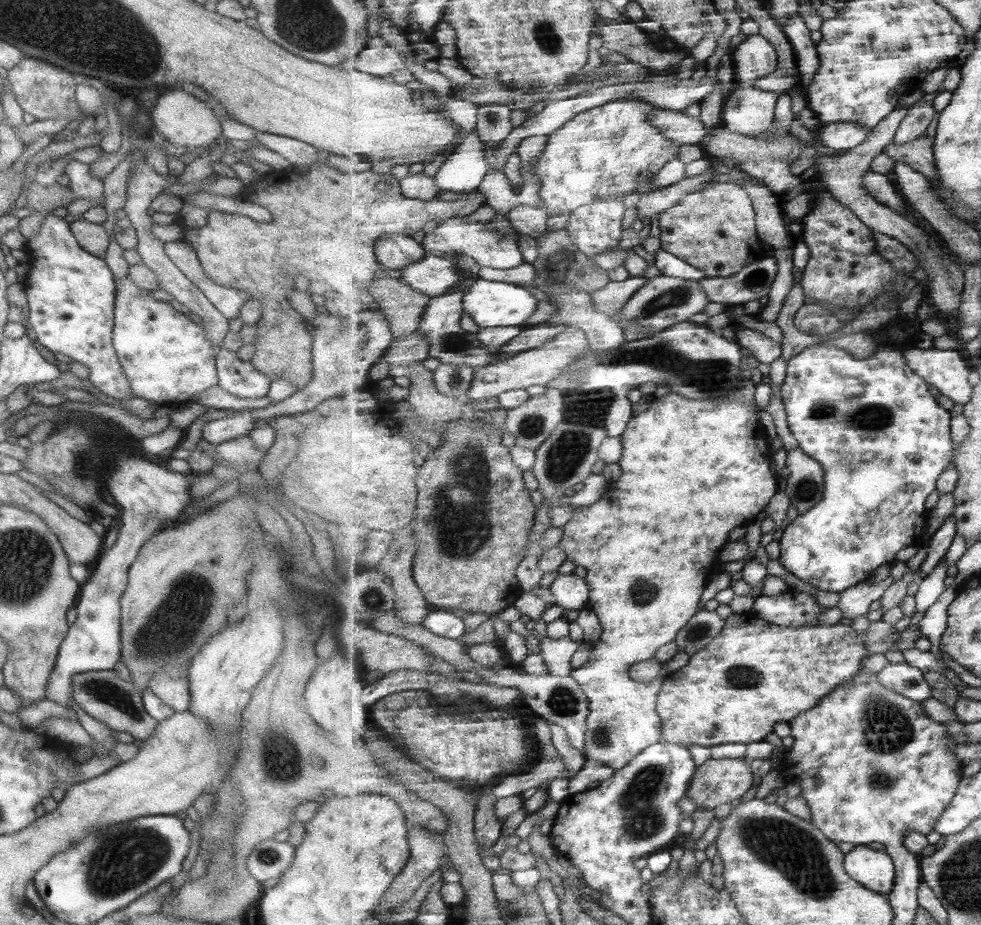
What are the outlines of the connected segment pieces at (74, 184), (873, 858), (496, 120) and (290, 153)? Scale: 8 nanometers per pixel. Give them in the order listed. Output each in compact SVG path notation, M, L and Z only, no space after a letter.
M72 160L66 165L64 172L70 178L69 187L77 199L91 199L92 201L104 200L104 181L92 177L92 168L82 160Z
M857 846L847 853L847 871L866 888L889 895L896 886L897 866L887 851Z
M487 104L479 108L478 133L482 141L487 145L486 152L494 152L506 142L515 129L512 124L512 112L510 105Z
M256 131L255 138L258 138L260 145L290 161L293 169L297 165L312 165L319 161L319 150L310 144L306 144L306 142L296 140L296 138L262 131Z

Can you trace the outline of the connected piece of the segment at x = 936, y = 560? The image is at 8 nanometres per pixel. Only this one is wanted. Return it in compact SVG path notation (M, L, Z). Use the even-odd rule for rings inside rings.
M951 516L948 522L944 523L944 526L933 536L927 543L928 556L927 559L921 565L921 576L925 579L930 576L940 564L942 560L947 558L950 547L955 543L956 537L959 535L958 520L955 516Z

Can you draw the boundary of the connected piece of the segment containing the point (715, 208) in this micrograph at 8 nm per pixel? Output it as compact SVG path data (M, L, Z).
M714 182L686 197L679 206L659 214L660 248L668 250L668 252L703 270L708 278L729 277L742 272L744 268L754 262L769 257L767 248L763 245L763 240L759 235L757 218L755 201L752 200L751 194L745 187L737 182Z

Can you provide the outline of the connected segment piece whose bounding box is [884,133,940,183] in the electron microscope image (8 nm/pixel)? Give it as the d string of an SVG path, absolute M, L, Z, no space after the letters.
M928 134L918 137L918 140L906 144L892 143L884 149L884 153L896 163L912 164L918 173L924 174L931 182L940 182L940 168L936 161L935 142Z

